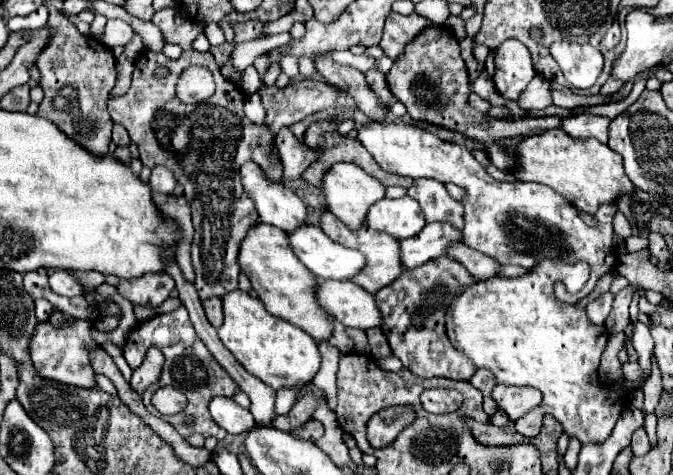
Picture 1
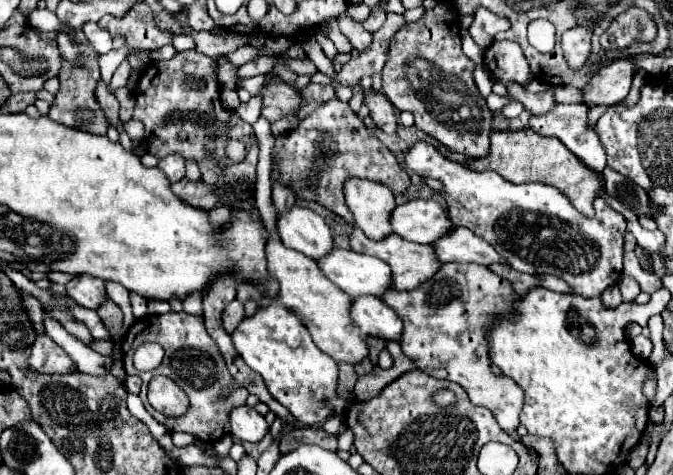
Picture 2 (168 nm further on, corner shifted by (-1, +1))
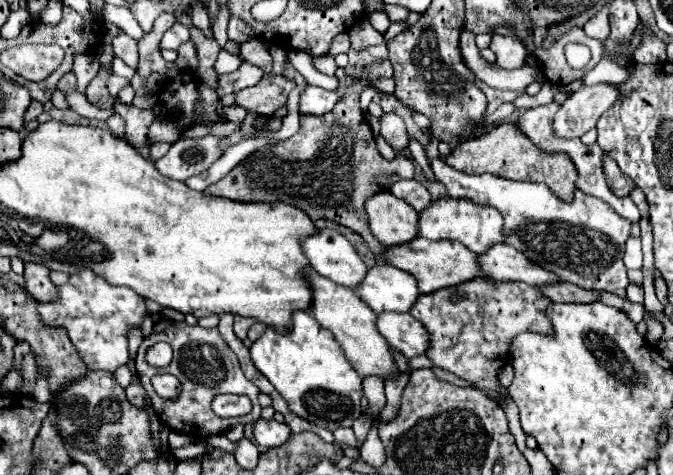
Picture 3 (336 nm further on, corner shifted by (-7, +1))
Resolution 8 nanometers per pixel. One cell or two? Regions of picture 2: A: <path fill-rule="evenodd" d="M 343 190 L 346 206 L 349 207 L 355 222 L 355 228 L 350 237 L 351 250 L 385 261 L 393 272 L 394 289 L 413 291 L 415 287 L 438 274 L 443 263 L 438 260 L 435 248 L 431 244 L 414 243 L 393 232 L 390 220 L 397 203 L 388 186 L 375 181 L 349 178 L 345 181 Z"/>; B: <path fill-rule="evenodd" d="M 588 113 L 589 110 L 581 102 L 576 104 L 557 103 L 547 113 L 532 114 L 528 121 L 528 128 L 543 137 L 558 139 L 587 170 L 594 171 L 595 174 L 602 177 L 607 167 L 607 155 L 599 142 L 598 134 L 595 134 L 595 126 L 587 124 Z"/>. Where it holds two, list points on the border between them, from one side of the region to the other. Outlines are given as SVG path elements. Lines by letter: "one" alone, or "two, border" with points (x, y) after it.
A: two, border (355, 228), (358, 227), (367, 236), (375, 240), (392, 233)
B: one

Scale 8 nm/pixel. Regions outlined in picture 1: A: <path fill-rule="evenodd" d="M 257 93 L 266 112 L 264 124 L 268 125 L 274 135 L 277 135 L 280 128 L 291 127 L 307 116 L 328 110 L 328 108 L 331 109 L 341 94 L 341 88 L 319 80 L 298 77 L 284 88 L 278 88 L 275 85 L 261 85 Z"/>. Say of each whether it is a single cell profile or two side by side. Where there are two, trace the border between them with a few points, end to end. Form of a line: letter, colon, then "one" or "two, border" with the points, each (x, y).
A: one

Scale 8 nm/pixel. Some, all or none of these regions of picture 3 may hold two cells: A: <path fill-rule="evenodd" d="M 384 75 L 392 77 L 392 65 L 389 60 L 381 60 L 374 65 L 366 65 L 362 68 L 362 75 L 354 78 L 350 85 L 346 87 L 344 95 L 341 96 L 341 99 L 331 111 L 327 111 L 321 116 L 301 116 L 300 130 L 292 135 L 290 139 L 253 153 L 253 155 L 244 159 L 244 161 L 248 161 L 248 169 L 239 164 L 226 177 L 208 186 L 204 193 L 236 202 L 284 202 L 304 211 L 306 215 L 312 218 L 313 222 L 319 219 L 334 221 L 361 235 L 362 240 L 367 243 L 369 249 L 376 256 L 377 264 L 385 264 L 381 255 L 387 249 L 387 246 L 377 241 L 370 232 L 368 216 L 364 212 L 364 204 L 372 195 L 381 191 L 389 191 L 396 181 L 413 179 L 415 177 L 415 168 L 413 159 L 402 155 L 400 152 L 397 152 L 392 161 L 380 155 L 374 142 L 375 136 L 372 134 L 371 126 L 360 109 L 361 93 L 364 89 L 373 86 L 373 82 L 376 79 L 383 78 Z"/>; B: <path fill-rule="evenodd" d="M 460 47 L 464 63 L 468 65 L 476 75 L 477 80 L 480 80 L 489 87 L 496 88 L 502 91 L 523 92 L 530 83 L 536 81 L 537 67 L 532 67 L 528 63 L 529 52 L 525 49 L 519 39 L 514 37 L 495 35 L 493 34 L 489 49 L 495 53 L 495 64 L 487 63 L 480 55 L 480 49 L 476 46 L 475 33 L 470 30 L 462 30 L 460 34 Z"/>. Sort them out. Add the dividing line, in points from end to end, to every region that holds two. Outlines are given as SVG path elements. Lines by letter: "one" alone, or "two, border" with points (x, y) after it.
A: one
B: two, border (527, 63), (520, 68), (511, 70), (494, 64)

